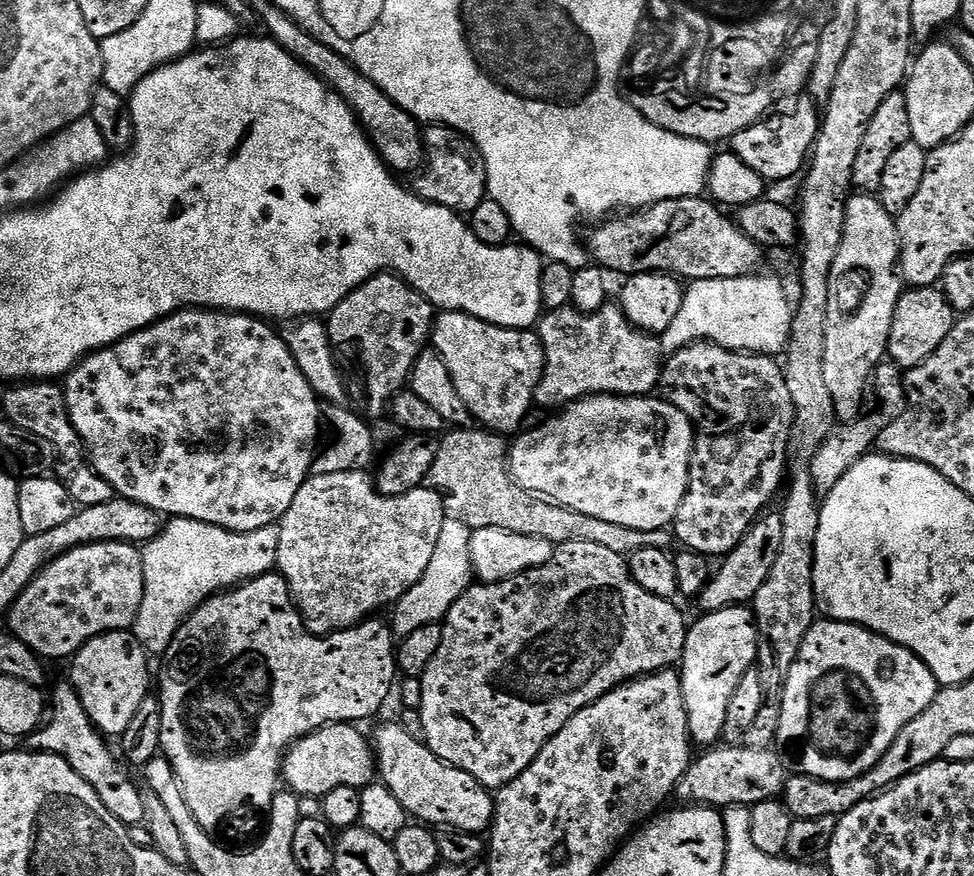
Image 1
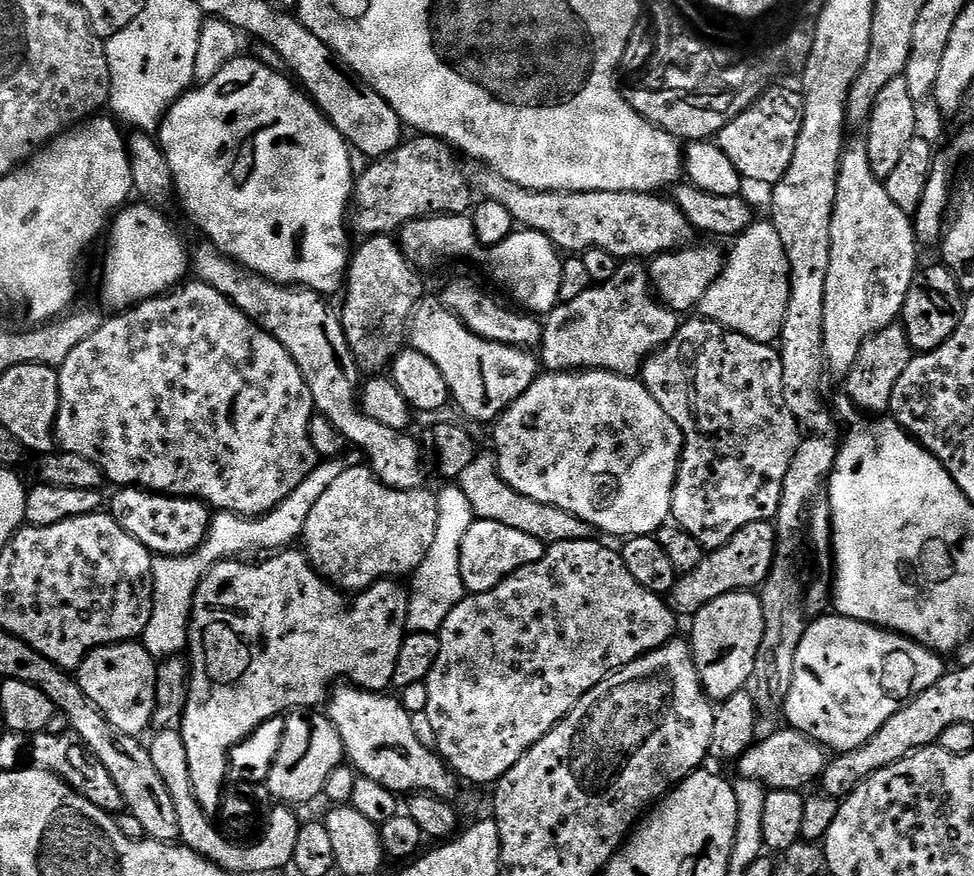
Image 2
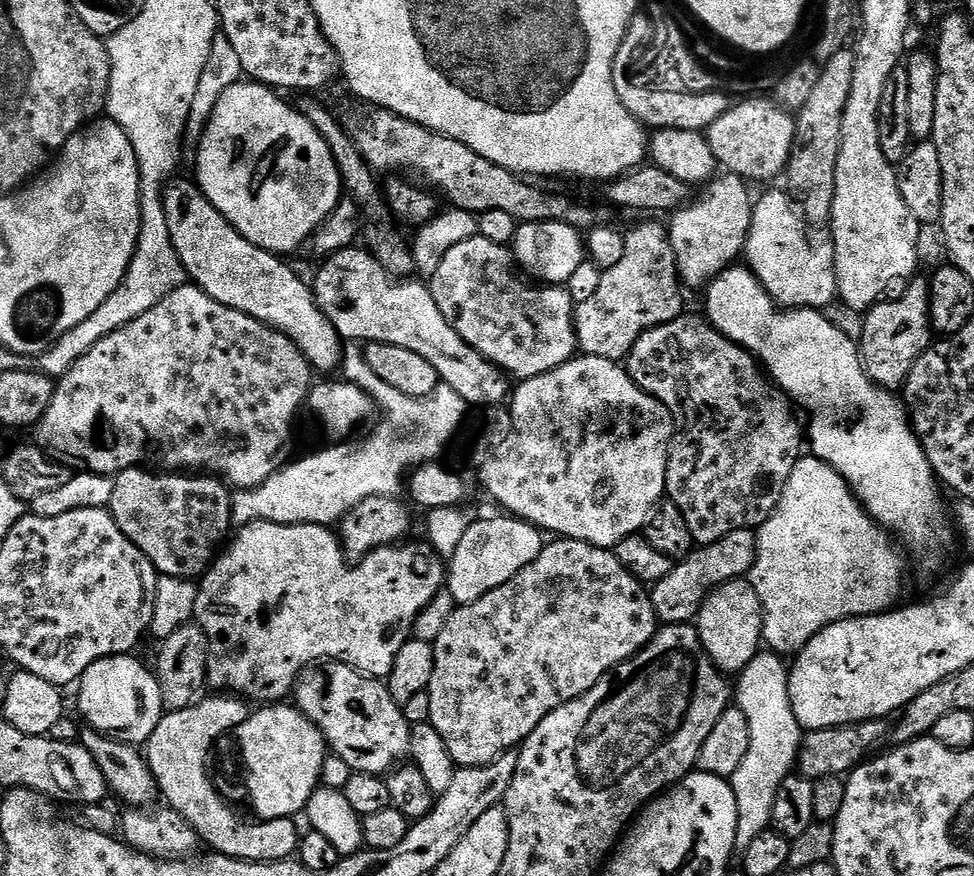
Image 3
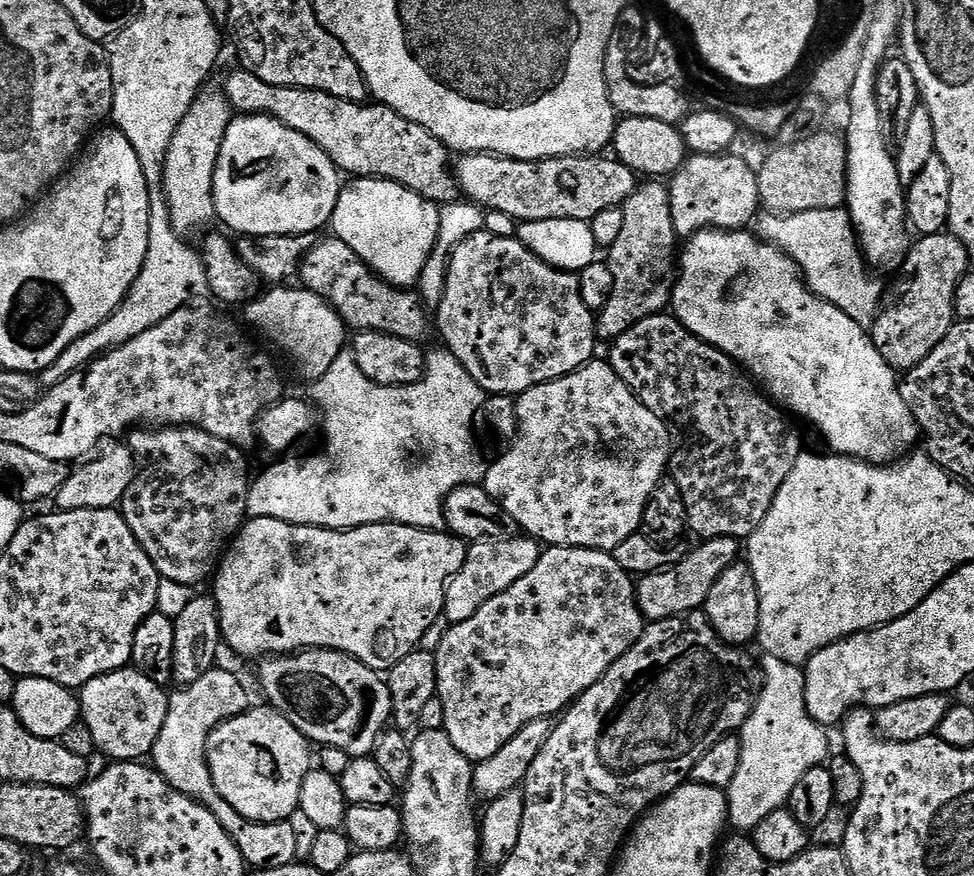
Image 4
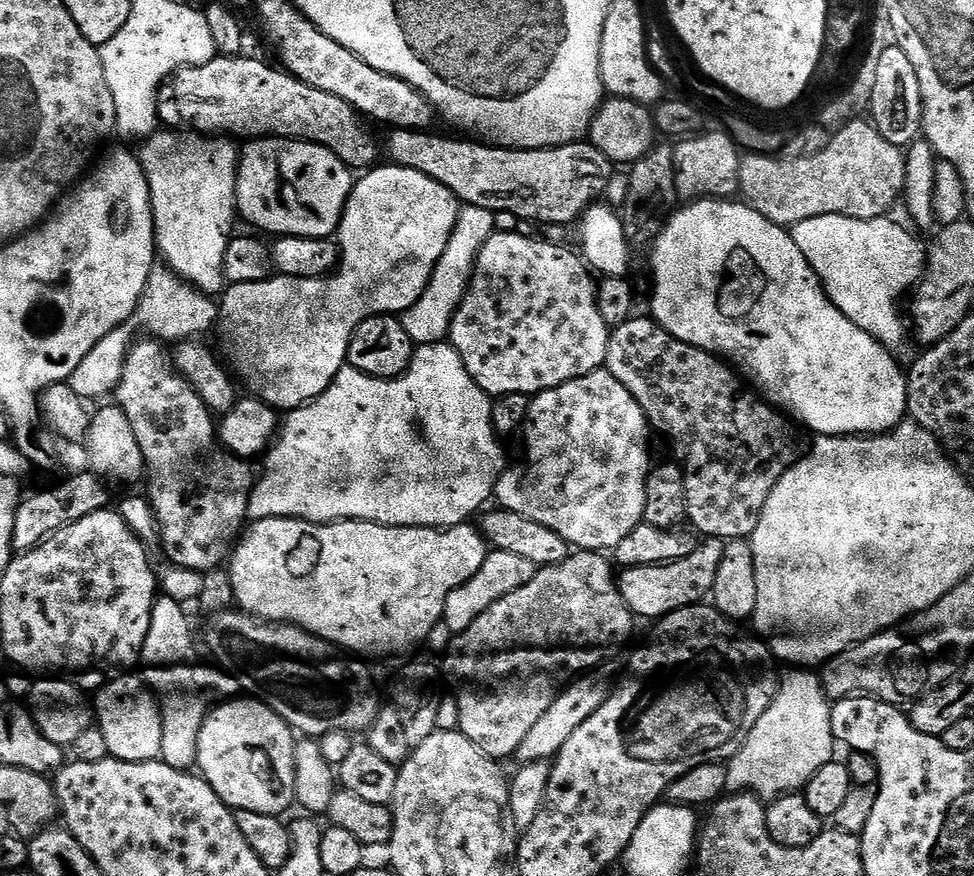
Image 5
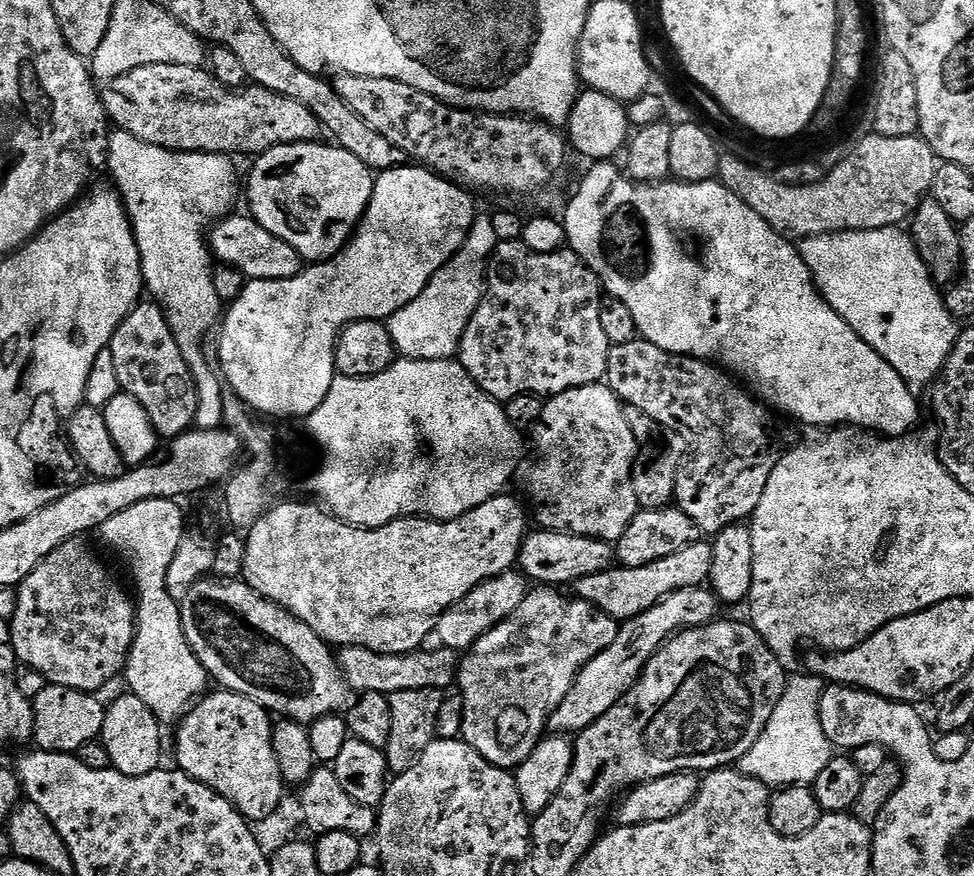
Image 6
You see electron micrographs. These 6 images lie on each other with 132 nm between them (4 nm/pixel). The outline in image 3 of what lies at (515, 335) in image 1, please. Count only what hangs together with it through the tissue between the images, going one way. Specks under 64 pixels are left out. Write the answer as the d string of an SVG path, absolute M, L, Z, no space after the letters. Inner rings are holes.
M351 246L338 250L332 256L327 257L323 261L324 264L316 272L316 284L314 280L314 291L318 306L326 318L330 318L330 322L334 326L334 330L338 330L340 339L345 342L360 342L356 340L364 340L368 344L389 344L390 346L402 346L402 350L414 350L414 354L422 354L422 358L426 358L426 362L430 362L430 366L434 366L434 370L438 370L441 381L447 387L461 396L462 399L470 406L476 404L483 410L492 410L509 399L510 383L509 377L496 364L491 364L482 354L478 354L478 350L474 350L464 339L458 334L458 330L454 330L454 326L450 326L450 322L446 322L446 318L442 314L442 310L438 310L438 302L434 302L431 287L427 283L424 284L420 278L401 278L393 276L391 272L387 272L382 266L382 262L378 262L378 258L371 251L368 252L359 246Z

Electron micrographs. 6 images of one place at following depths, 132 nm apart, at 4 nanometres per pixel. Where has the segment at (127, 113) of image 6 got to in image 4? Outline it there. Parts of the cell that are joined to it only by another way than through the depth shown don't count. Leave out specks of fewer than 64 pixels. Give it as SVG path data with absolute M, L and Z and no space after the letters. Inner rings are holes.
M235 71L225 78L222 95L237 113L272 116L290 126L290 130L298 130L298 134L317 144L341 173L349 172L352 178L398 182L441 206L461 199L450 163L450 149L434 138L426 126L402 118L402 114L379 102L355 104L318 90L270 86L270 82L262 82L262 78L254 74Z

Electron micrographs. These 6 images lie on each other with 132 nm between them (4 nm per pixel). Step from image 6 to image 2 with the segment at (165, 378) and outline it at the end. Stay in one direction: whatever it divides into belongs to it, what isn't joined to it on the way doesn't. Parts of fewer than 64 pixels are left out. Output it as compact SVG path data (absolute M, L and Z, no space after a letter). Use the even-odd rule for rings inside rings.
M124 486L116 490L112 496L110 515L116 519L118 526L122 526L122 530L126 530L126 534L138 538L138 542L142 542L142 546L146 546L156 556L188 556L196 551L208 537L208 528L213 518L208 505L201 500L191 500L185 496L166 496L135 486Z

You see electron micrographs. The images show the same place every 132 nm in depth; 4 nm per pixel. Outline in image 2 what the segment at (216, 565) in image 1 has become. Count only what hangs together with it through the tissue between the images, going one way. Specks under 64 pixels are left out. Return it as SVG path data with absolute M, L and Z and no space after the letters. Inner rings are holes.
M281 506L275 512L269 512L267 516L249 518L236 516L233 512L216 512L212 518L212 524L208 528L208 537L204 540L203 546L190 553L188 556L156 556L152 562L152 613L150 622L146 626L142 637L142 643L146 651L154 658L176 658L187 649L188 646L188 625L192 619L192 603L196 597L196 591L204 575L211 570L218 562L208 548L237 548L240 552L252 552L255 548L272 548L268 550L284 550L301 539L304 534L305 509L288 508L292 506Z

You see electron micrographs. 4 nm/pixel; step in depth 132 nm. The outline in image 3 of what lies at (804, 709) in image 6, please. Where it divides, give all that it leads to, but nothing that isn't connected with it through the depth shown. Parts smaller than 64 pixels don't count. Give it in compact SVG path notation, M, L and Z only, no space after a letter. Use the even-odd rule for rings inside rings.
M762 650L753 658L750 666L746 666L743 672L739 673L740 685L737 683L734 688L738 707L742 710L742 714L746 714L752 734L750 750L746 754L746 758L742 760L742 766L738 766L738 770L730 778L738 802L740 832L745 841L754 839L757 834L765 831L771 825L774 798L778 794L778 786L782 786L784 779L797 767L802 745L802 729L790 702L790 690L788 689L790 668L787 663L784 665L780 660L783 659L777 653L771 650Z

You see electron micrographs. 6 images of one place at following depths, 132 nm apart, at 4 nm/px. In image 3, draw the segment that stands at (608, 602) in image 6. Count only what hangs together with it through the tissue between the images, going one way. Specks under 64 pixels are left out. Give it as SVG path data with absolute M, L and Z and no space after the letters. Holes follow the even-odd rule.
M753 529L734 530L713 544L697 547L683 560L673 563L670 574L651 585L650 595L661 625L686 624L695 621L700 614L704 600L716 588L721 588L731 580L747 577L756 565L758 536Z

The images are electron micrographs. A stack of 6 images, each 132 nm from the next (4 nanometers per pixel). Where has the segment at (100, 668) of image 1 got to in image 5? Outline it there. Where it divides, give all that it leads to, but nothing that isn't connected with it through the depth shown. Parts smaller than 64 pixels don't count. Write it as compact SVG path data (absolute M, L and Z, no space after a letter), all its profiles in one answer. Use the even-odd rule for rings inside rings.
M120 674L108 681L94 696L94 724L113 760L146 762L160 759L163 717L157 697L132 674Z

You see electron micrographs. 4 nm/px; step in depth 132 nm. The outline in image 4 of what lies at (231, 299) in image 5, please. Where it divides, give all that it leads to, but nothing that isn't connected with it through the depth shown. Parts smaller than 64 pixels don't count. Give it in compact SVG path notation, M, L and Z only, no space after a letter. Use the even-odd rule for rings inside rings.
M356 178L352 185L341 187L340 197L330 221L335 235L370 270L395 288L412 290L419 285L420 275L438 242L442 223L441 205L422 198L414 190L389 180ZM272 286L261 291L259 295L243 305L243 323L249 329L257 328L268 340L273 340L288 356L296 359L296 368L308 382L322 378L334 358L345 347L346 325L337 312L331 308L318 294L309 292L303 286Z

